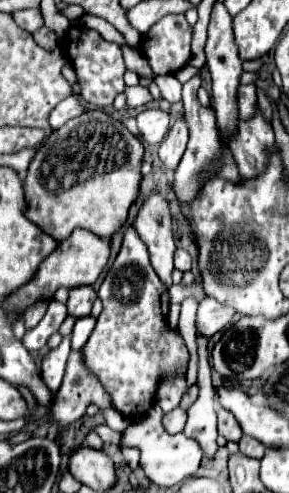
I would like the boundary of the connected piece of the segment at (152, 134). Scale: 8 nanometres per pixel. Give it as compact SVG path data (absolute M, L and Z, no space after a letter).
M151 107L151 109L145 109L137 115L137 127L143 135L143 141L151 143L151 145L157 145L165 139L165 135L169 133L169 113L167 111L161 111L157 107Z

